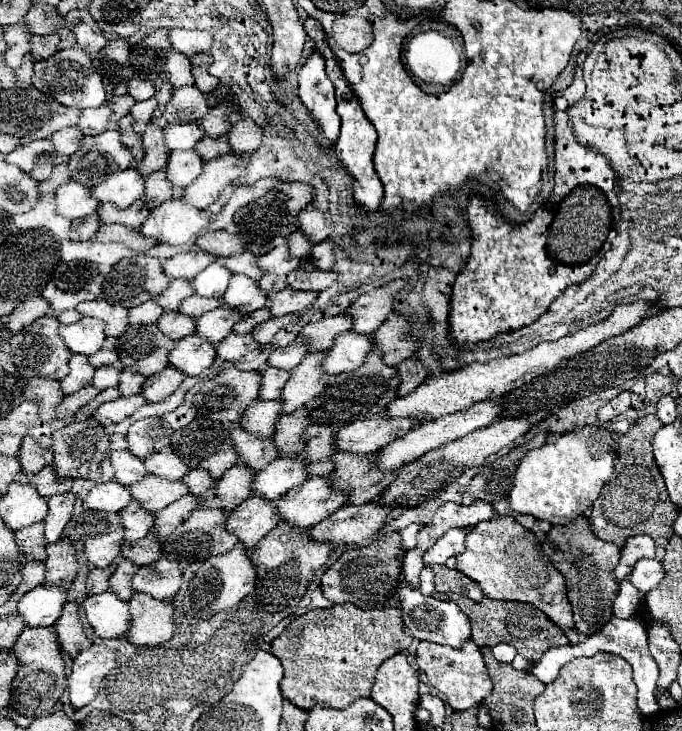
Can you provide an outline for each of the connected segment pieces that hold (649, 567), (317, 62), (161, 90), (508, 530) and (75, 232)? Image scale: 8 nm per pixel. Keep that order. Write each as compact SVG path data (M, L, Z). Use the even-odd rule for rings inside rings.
M640 559L632 573L628 575L628 581L642 593L648 593L650 589L654 589L664 577L664 571L662 571L662 563L656 561L656 559Z
M314 51L300 69L298 93L302 103L308 107L312 117L318 121L322 133L334 143L340 131L340 115L336 113L334 85L324 71L324 57Z
M162 83L158 89L156 89L156 95L154 95L156 99L158 99L158 109L156 109L156 113L154 113L154 117L158 117L162 111L164 111L164 105L170 101L170 97L172 97L172 85L170 83Z
M498 517L490 523L478 523L466 535L466 549L456 557L456 569L466 577L474 579L482 593L490 599L522 601L538 607L550 621L562 627L570 645L578 645L580 637L574 631L572 607L566 597L566 581L554 569L552 561L542 553L536 535L524 529L512 517Z
M88 215L86 219L78 219L74 221L72 225L72 233L70 233L70 239L72 241L88 241L94 237L94 233L98 231L98 215Z

